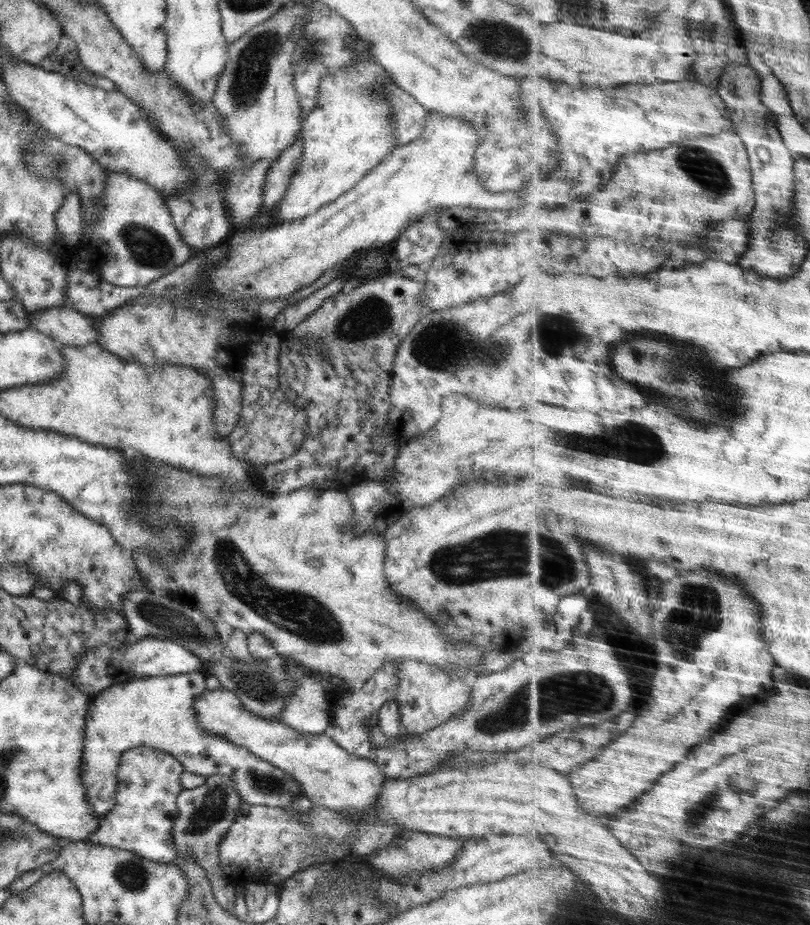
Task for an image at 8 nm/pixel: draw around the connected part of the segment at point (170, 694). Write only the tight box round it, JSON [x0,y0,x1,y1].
[81,670,305,821]

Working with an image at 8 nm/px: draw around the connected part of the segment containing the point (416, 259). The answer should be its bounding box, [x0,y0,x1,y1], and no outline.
[396,222,444,267]

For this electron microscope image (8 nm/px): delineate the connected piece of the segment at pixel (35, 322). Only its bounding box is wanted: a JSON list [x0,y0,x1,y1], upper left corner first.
[28,306,97,346]

